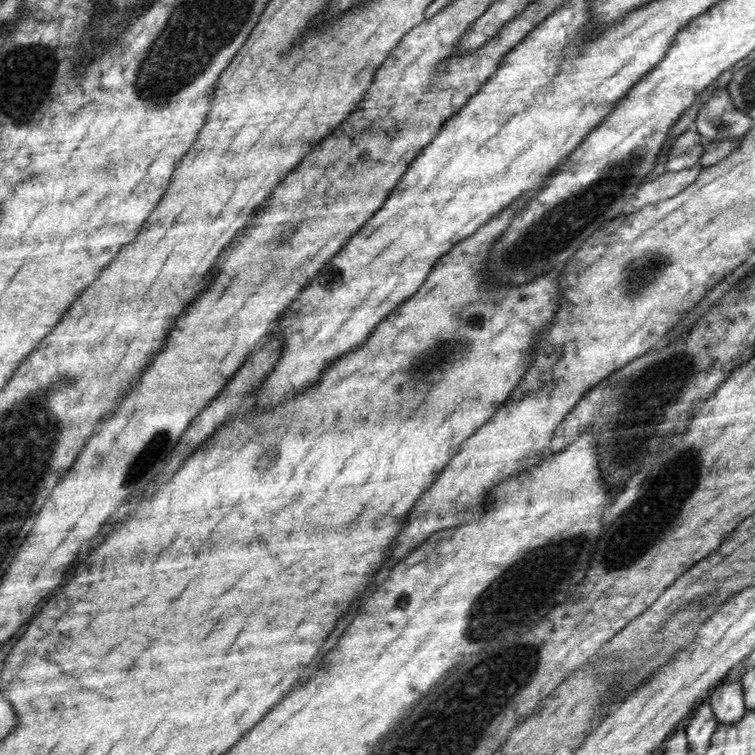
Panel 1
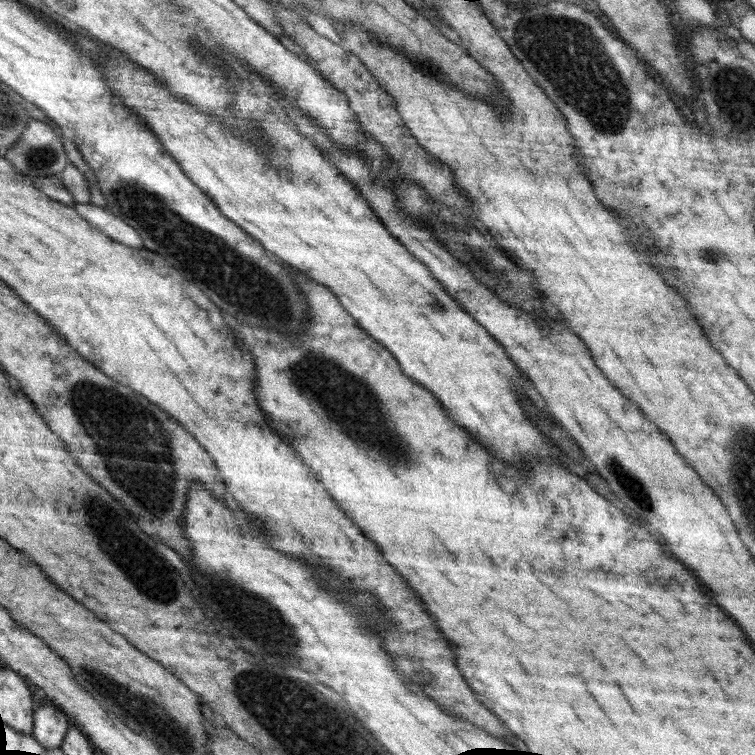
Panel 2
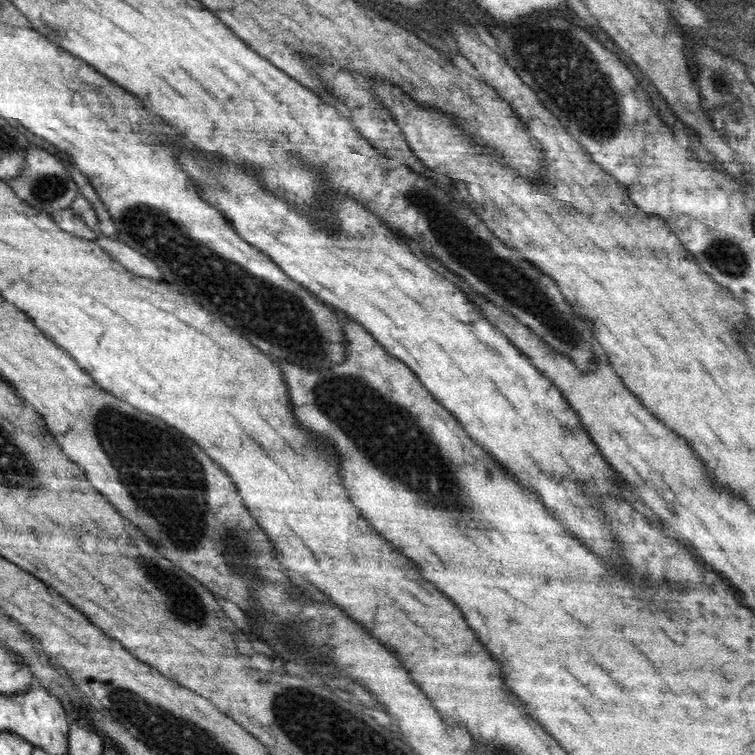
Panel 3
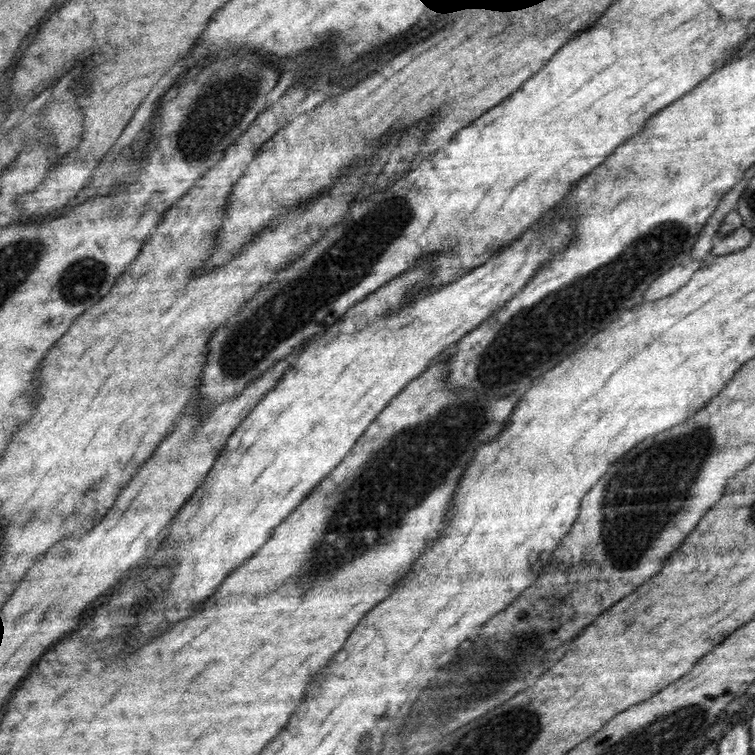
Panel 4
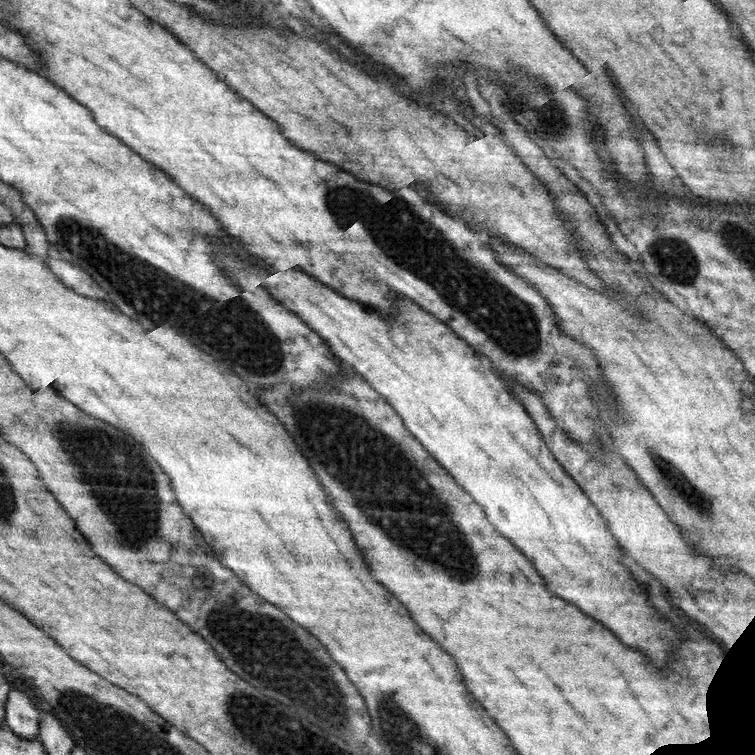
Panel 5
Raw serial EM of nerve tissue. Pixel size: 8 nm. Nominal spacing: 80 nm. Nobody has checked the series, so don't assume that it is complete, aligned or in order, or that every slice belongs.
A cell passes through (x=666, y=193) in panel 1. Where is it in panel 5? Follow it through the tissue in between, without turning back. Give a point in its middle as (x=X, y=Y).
(x=77, y=280)

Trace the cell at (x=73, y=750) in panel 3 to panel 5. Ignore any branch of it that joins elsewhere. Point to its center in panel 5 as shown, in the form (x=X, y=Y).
(x=22, y=719)

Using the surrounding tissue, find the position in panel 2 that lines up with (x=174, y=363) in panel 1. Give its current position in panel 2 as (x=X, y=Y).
(x=596, y=385)

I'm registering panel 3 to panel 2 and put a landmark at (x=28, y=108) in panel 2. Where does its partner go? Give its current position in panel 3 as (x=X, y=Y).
(x=39, y=140)

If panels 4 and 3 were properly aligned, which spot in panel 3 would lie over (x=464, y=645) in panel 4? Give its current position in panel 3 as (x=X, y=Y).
(x=351, y=626)

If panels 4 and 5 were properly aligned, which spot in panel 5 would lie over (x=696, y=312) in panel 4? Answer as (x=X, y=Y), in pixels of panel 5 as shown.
(x=43, y=304)

